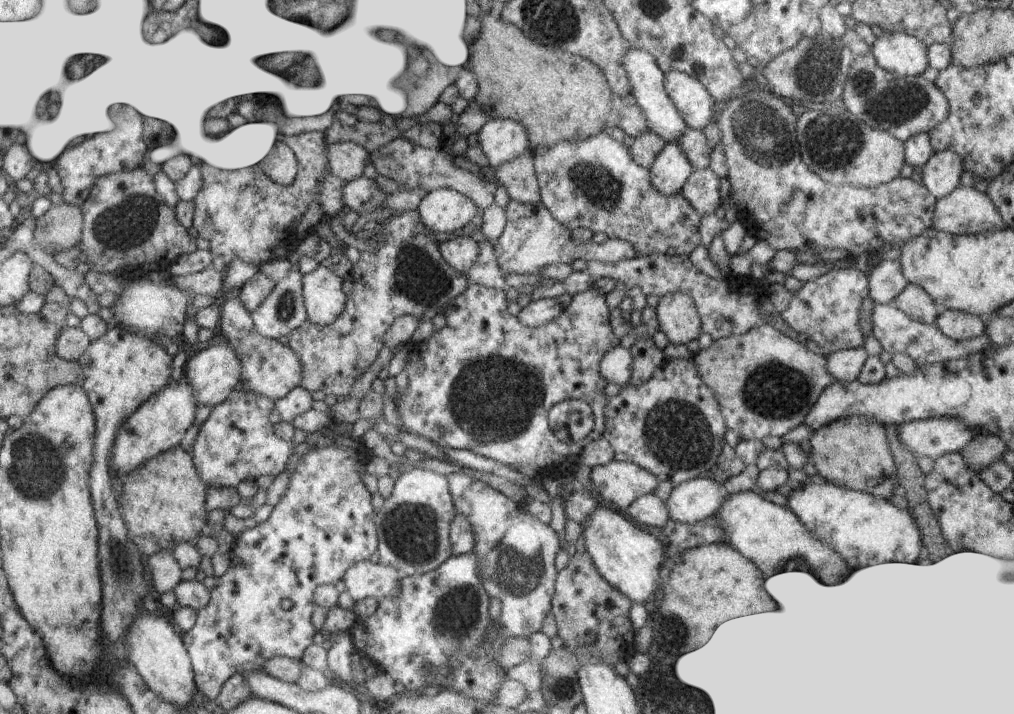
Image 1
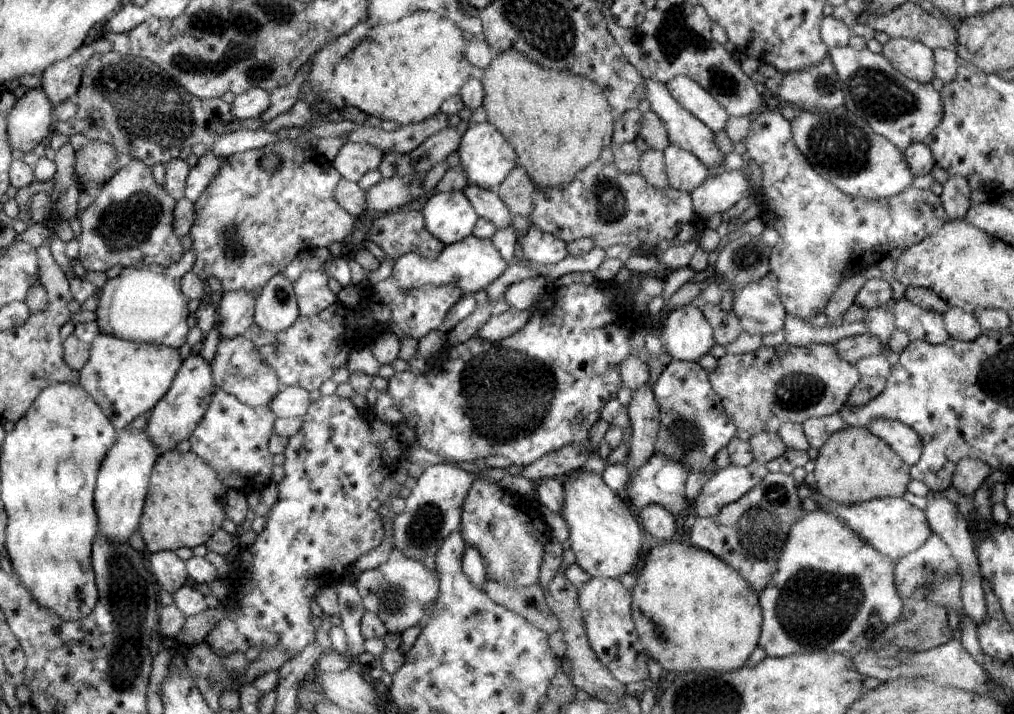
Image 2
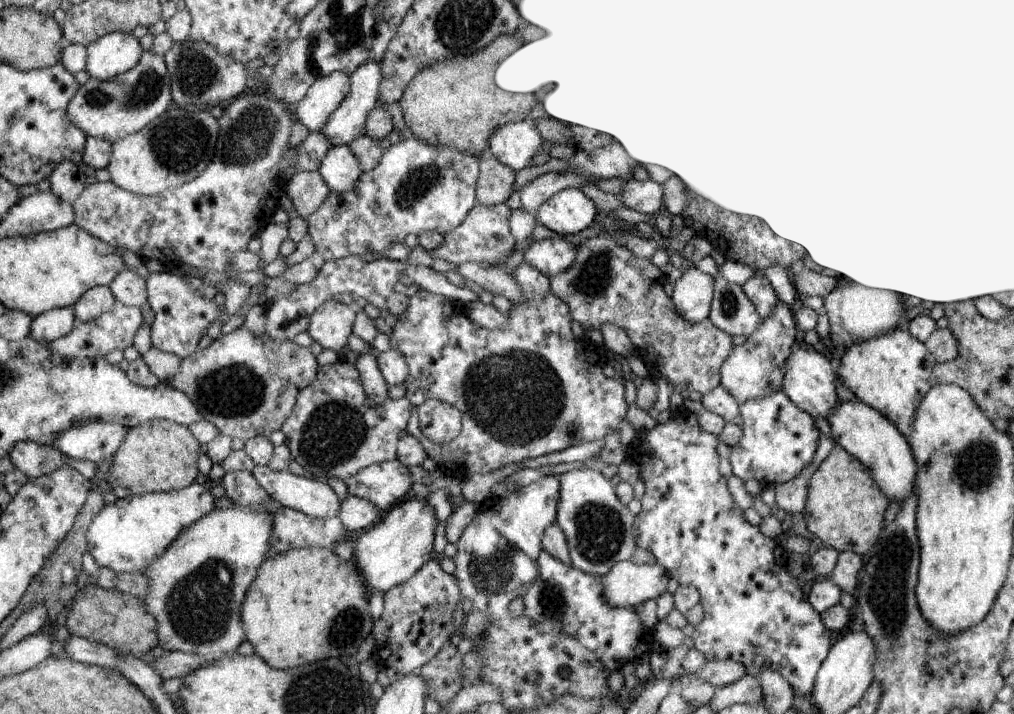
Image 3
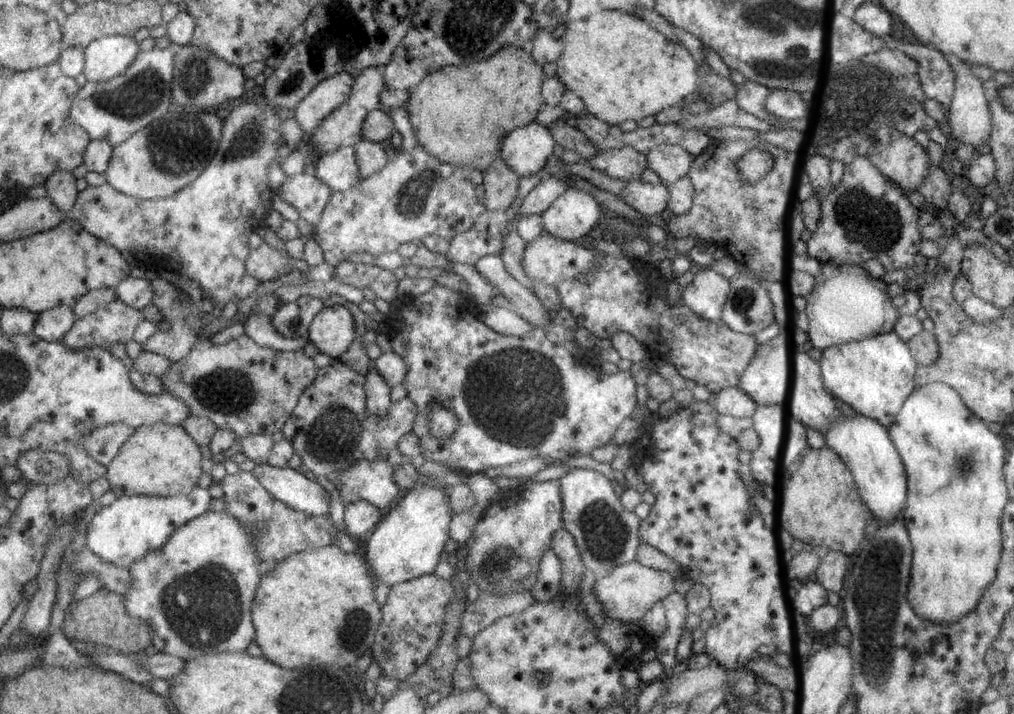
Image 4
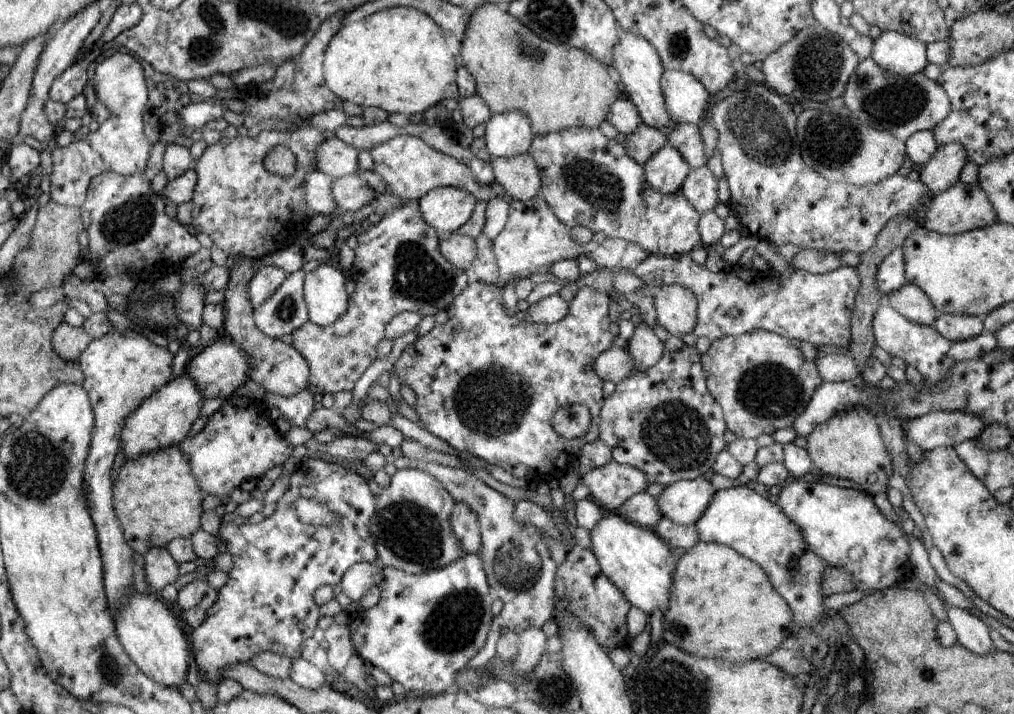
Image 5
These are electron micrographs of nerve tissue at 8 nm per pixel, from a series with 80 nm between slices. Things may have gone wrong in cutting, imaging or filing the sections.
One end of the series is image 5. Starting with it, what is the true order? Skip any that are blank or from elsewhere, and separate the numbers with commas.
5, 1, 3, 4, 2

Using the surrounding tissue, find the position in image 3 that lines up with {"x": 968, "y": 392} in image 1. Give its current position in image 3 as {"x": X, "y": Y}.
{"x": 45, "y": 392}

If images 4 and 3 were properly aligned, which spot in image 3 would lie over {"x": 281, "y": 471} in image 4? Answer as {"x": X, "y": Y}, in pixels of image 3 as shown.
{"x": 277, "y": 471}

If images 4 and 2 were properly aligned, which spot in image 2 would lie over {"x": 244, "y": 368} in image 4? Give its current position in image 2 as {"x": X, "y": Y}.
{"x": 772, "y": 368}

